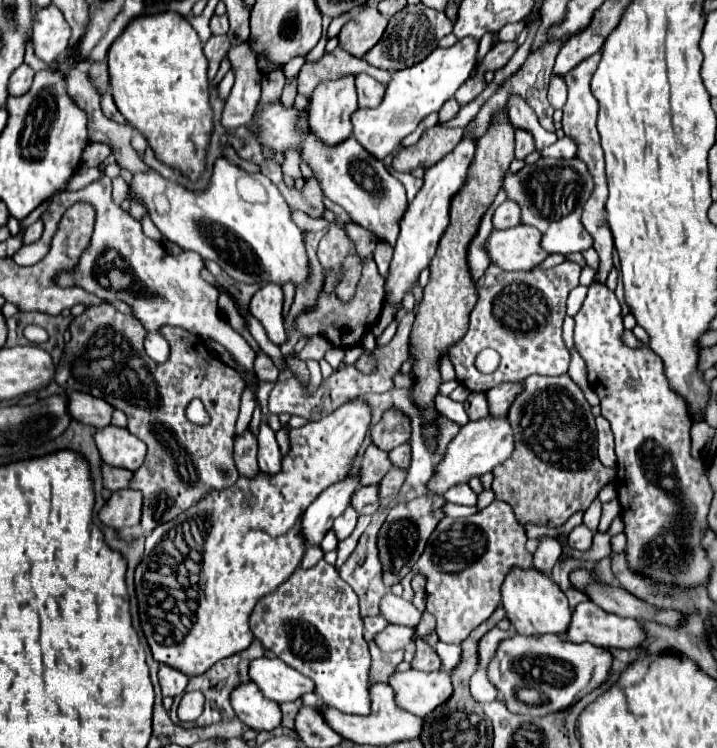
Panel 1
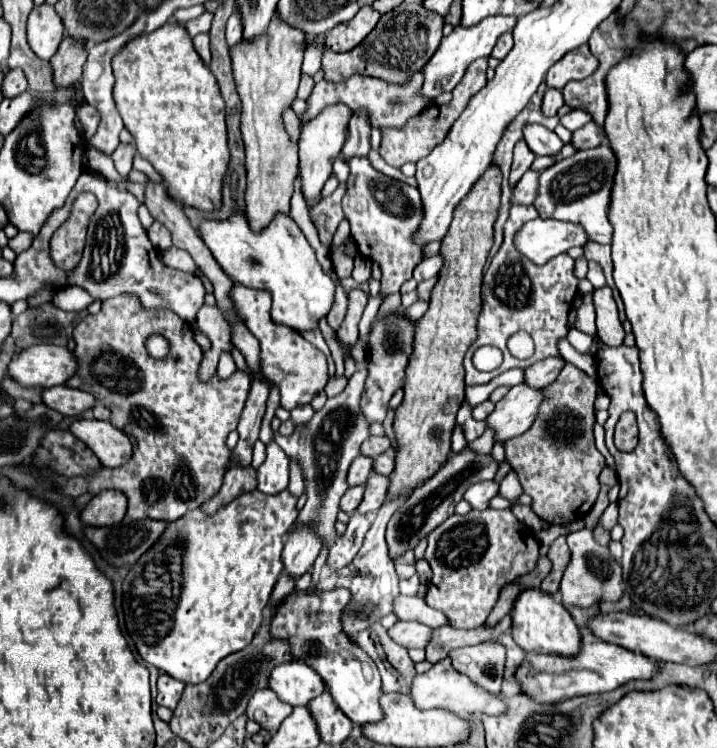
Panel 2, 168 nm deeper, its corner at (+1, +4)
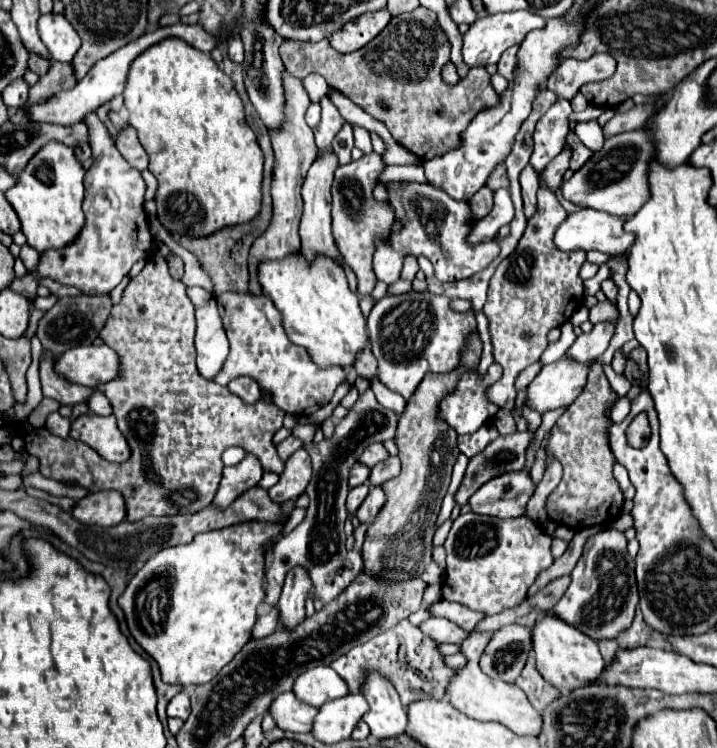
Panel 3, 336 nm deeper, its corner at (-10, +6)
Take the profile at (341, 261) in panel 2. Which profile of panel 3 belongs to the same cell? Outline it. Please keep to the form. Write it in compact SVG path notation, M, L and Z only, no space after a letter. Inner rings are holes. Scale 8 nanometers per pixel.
M376 154L362 156L360 160L338 166L332 182L332 232L338 244L338 250L344 256L344 262L354 270L358 278L358 294L368 296L374 290L376 274L372 270L372 256L376 252L376 240L386 238L394 222L394 208L388 202L378 202L372 194L380 182L380 174L386 168L386 162Z

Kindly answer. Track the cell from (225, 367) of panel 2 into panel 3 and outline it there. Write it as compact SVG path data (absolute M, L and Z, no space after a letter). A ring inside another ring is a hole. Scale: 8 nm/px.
M236 378L228 384L228 388L242 398L244 404L254 404L260 398L260 388L256 386L256 382L252 382L252 378Z

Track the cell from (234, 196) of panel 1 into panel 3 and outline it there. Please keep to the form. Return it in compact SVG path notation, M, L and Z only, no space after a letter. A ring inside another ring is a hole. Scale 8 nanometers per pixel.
M292 254L292 258L284 258L284 262L262 262L258 266L258 278L264 294L282 312L288 336L294 344L306 348L318 368L354 366L358 354L368 344L368 330L358 306L358 296L350 292L346 274L338 264L328 262L328 258L316 258L316 262L308 266L302 254Z

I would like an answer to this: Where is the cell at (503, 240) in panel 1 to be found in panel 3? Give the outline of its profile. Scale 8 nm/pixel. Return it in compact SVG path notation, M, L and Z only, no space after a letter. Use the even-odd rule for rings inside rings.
M582 208L580 212L570 214L570 218L566 218L566 222L560 224L560 228L554 234L554 242L560 250L598 250L598 252L606 252L606 254L618 254L618 252L626 252L636 236L632 232L624 230L624 222L628 218L626 216L614 216L614 214L606 214L600 210L592 210L592 208Z

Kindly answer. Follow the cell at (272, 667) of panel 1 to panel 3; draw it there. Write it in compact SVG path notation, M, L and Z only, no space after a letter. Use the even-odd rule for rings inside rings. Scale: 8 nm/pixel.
M316 666L296 678L294 694L310 706L320 708L324 702L348 694L348 686L330 666Z

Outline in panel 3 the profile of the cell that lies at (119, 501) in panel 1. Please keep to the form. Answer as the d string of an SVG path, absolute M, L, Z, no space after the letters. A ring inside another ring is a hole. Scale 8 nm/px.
M114 490L92 492L86 498L78 500L70 514L82 524L110 528L124 520L124 498L120 498L120 494Z

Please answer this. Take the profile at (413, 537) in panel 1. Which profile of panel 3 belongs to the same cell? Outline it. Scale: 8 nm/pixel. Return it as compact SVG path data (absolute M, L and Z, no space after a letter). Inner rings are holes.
M514 432L508 436L498 436L486 446L484 452L470 458L462 486L456 492L456 502L460 506L466 504L468 498L484 482L488 482L488 478L494 478L496 474L504 474L508 470L522 470L532 440L534 432Z

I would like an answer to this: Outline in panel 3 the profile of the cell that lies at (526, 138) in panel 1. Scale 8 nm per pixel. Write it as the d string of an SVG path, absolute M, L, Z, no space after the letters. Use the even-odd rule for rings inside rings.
M526 166L520 174L520 184L522 184L522 198L524 198L524 210L526 218L532 218L536 212L536 192L538 192L538 178L536 172L532 172L532 166Z

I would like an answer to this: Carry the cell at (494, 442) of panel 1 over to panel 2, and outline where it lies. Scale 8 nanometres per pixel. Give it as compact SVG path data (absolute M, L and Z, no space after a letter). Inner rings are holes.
M525 384L513 386L485 420L485 426L495 432L495 442L505 444L513 436L527 432L529 424L533 424L533 416L537 414L537 404L541 404L539 390L527 388Z

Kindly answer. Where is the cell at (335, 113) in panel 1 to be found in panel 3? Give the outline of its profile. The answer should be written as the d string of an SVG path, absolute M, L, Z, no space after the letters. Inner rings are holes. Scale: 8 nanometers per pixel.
M324 152L308 170L308 176L304 180L304 216L300 222L300 238L302 238L302 254L308 260L308 264L314 262L316 256L326 256L334 260L336 264L342 264L342 254L338 252L338 246L332 236L332 218L330 218L330 184L332 184L332 174L338 168L338 158L334 152Z

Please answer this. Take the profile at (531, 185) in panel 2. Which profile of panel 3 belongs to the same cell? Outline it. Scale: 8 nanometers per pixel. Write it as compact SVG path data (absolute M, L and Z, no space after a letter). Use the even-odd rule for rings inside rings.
M564 148L548 166L548 170L544 170L544 182L548 182L548 186L552 186L552 190L558 190L562 184L562 176L568 170L572 158L572 150Z

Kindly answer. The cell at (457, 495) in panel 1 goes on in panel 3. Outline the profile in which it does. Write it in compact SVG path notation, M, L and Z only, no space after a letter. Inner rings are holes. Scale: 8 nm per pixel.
M526 470L504 472L482 484L468 500L472 512L496 518L518 518L526 514L526 504L536 484Z

